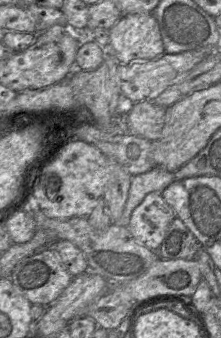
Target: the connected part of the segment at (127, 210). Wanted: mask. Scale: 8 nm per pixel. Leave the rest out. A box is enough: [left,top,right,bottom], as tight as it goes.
[113,167,175,227]

